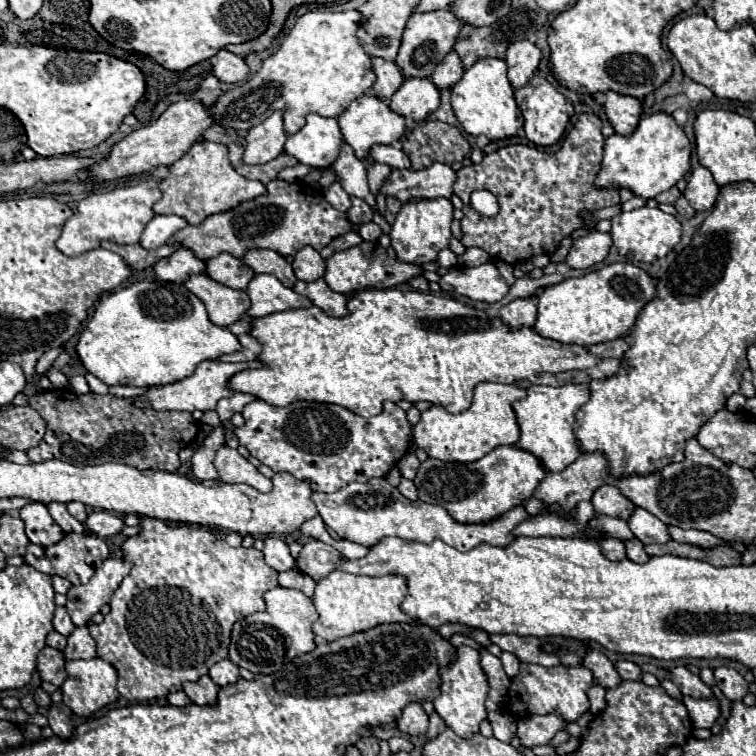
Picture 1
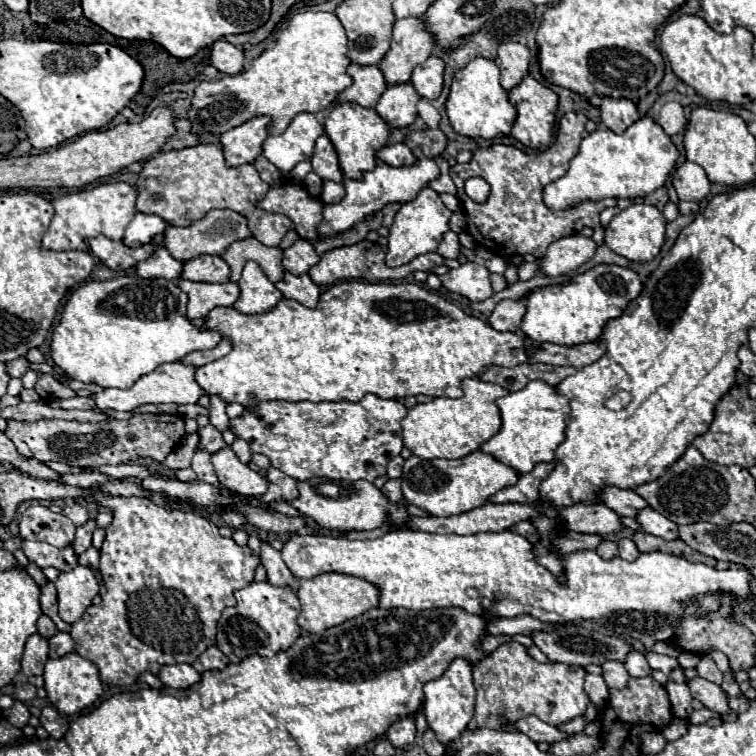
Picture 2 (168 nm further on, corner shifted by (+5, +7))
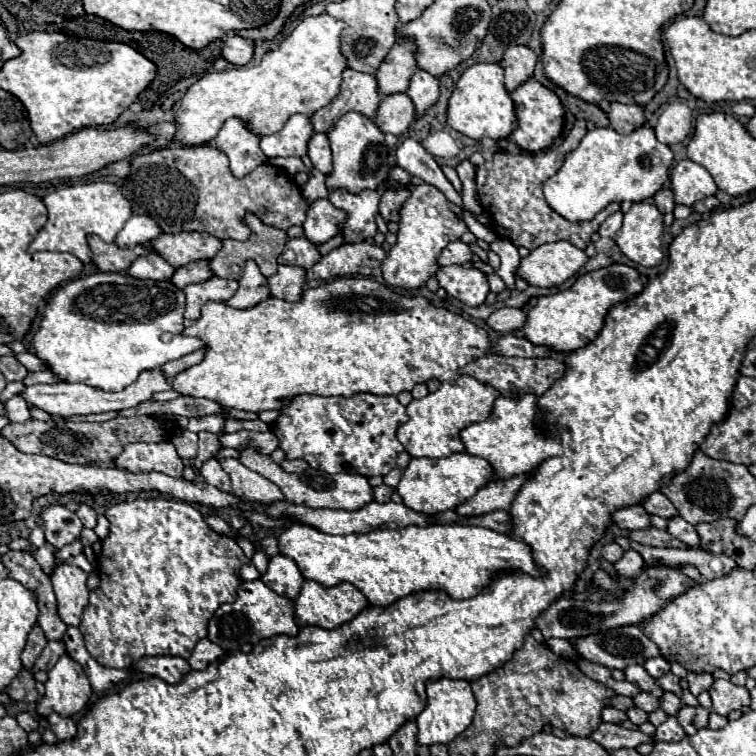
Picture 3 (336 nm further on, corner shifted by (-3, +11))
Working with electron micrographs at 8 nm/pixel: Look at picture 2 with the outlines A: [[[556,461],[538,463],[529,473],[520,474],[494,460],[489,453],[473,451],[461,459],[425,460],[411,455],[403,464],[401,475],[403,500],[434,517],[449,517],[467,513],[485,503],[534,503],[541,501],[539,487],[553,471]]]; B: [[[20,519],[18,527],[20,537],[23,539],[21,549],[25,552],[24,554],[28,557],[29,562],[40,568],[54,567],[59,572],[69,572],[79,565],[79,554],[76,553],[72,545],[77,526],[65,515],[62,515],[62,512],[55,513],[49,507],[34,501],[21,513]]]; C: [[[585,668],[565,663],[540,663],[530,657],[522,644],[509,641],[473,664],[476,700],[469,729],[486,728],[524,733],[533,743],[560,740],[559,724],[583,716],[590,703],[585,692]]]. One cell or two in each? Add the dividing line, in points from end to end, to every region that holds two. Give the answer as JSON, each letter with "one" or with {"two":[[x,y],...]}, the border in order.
{"A":{"two":[[520,474],[514,484],[504,486],[495,492],[488,499],[489,501]]},"B":{"two":[[23,540],[44,541],[59,547],[71,544]]},"C":{"two":[[556,726],[542,720],[536,714],[528,714],[522,716],[514,724],[514,729]]}}

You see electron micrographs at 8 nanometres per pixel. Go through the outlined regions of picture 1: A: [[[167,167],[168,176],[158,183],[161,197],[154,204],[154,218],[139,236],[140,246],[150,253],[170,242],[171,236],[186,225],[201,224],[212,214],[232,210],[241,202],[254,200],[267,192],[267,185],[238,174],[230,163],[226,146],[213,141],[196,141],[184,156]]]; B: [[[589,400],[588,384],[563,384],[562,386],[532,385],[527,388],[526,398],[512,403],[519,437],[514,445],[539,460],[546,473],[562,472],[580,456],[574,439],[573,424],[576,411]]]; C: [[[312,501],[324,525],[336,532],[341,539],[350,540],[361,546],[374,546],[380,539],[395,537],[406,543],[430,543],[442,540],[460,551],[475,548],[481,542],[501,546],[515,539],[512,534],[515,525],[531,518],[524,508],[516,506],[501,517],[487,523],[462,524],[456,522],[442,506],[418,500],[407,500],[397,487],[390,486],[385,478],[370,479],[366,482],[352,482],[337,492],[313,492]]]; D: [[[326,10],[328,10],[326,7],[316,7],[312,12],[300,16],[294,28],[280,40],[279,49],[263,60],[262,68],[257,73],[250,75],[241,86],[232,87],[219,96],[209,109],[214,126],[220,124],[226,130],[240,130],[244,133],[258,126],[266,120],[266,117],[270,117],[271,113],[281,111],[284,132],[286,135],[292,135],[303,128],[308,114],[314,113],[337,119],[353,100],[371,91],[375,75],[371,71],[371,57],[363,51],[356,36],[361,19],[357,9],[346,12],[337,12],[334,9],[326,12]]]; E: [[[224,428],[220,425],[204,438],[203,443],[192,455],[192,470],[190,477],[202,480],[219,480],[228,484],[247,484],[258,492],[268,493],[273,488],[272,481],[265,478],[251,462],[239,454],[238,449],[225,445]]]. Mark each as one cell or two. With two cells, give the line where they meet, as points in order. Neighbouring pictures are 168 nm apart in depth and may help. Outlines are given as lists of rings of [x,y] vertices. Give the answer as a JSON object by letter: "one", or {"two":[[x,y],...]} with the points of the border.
{"A":{"two":[[155,215],[179,215],[187,224]]},"B":"one","C":"one","D":"one","E":{"two":[[224,445],[215,452],[212,463],[219,479]]}}

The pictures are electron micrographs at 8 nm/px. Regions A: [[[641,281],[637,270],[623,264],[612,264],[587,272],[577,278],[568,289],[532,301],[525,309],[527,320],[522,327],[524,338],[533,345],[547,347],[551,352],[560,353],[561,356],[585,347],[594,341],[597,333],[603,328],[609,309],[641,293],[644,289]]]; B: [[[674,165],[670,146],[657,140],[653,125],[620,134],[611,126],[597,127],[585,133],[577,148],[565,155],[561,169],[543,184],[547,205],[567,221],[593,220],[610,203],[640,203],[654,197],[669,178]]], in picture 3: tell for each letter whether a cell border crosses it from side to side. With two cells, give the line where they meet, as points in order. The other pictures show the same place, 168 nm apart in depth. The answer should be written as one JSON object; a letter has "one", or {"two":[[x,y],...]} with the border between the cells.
{"A":"one","B":"one"}

